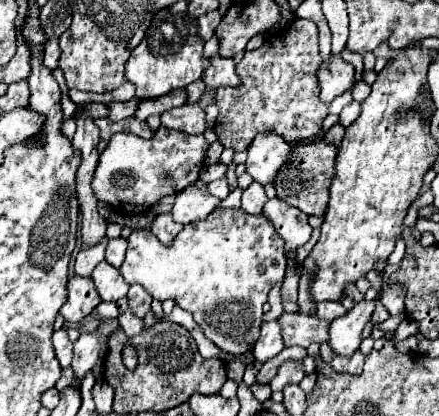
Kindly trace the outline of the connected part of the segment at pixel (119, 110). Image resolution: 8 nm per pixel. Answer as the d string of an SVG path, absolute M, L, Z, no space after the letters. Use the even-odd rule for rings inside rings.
M134 97L132 101L126 101L126 103L118 103L118 101L108 103L108 119L110 119L110 121L120 121L120 119L132 117L134 111L136 111L138 101L140 101L140 99Z

